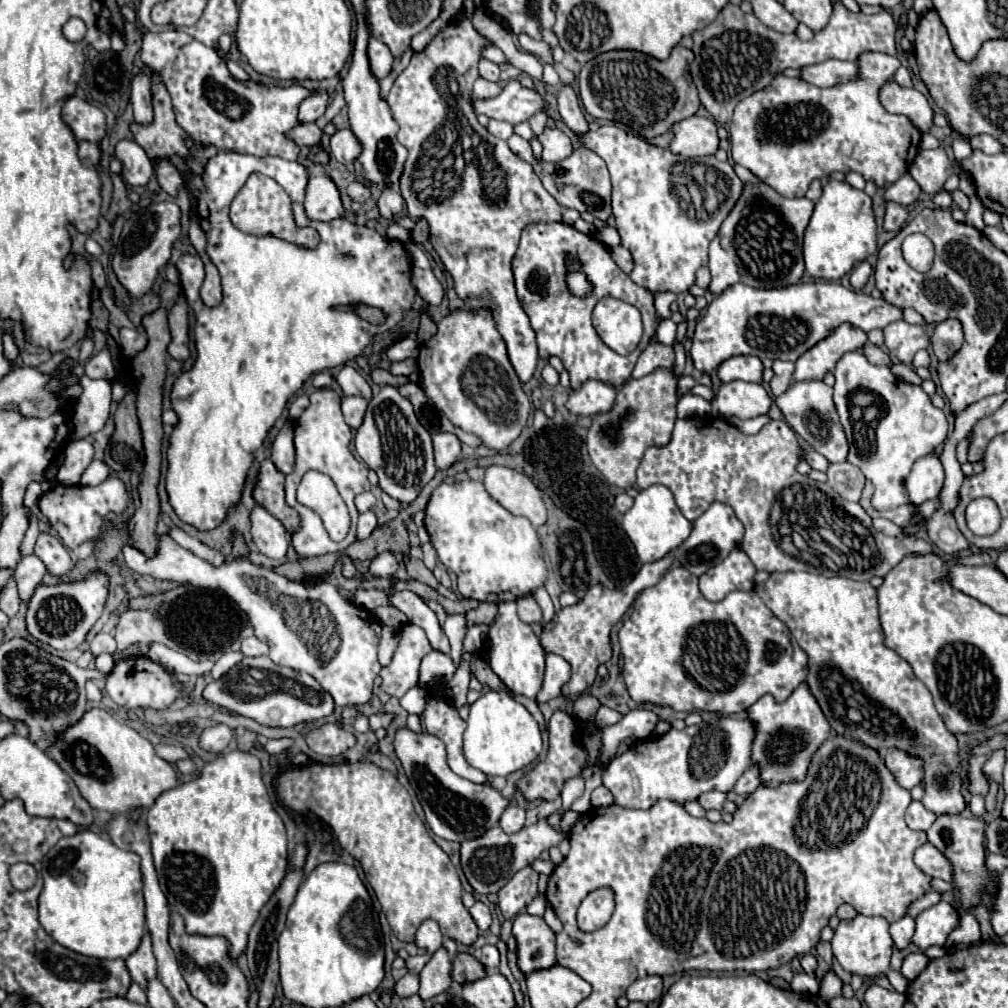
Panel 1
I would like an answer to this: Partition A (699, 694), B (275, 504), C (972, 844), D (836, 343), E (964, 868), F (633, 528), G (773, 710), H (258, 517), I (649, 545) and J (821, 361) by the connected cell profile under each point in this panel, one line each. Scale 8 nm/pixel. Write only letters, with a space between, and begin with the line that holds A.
A
B
C E
D J
F I
G
H

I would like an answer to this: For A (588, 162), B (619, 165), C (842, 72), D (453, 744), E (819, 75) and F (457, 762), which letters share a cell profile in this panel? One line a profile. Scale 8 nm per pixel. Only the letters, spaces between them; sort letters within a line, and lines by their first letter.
A
B
C E
D F

